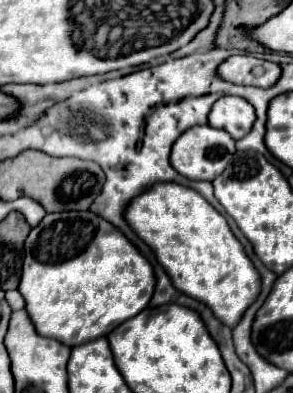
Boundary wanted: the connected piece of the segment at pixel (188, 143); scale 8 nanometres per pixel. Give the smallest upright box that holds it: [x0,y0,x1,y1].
[171,124,235,180]

